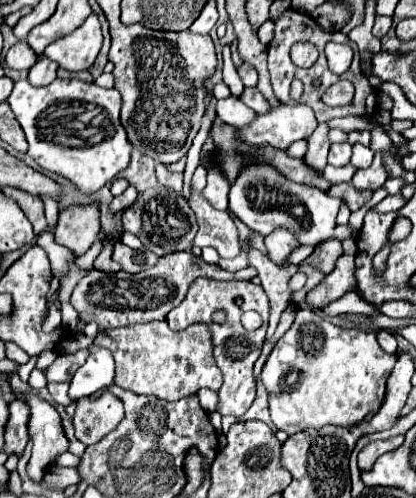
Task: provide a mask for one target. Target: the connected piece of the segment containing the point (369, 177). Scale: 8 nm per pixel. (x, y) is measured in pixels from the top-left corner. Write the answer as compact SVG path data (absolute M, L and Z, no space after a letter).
M380 154L374 156L374 162L370 168L366 170L356 170L354 178L350 180L350 184L356 188L356 190L378 190L384 182L386 182L386 170L382 166L382 158Z

